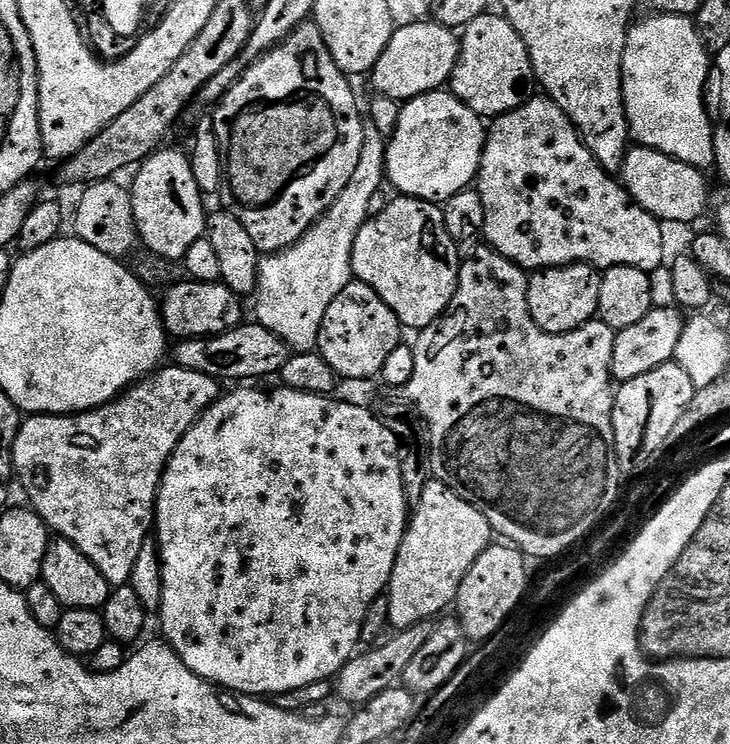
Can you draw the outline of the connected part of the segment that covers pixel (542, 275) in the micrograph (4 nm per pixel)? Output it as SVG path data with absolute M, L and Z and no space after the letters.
M591 264L533 271L528 282L528 309L539 328L547 332L573 332L593 319L600 310L601 277Z

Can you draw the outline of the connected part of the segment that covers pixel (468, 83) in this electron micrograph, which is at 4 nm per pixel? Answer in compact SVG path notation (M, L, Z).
M485 14L474 18L462 30L462 51L460 61L456 64L456 69L450 81L450 90L458 99L469 104L481 118L495 118L505 116L510 110L522 106L533 95L534 73L532 70L532 58L528 53L526 42L514 30L514 26L508 21L508 17L503 14Z

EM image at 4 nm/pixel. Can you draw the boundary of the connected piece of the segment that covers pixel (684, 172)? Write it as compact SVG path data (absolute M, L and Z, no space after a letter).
M633 147L630 152L630 168L632 164L632 184L630 183L630 195L641 208L655 216L661 222L672 224L688 224L696 220L704 212L708 204L708 184L704 181L705 173L699 168L684 164L672 156L663 156L653 148Z

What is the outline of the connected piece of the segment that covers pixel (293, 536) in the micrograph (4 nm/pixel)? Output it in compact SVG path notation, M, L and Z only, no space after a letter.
M260 386L233 387L236 388L233 392L225 391L190 425L160 479L154 517L155 531L160 531L158 555L162 565L162 594L158 613L164 627L163 639L172 645L194 674L206 678L211 684L219 684L233 694L257 698L275 698L310 683L331 681L357 655L361 647L359 644L362 644L366 614L373 602L385 595L392 581L392 571L410 523L410 500L408 504L400 457L402 447L395 434L375 416L375 411L371 407L348 405L332 396L279 387L273 392L263 392Z

